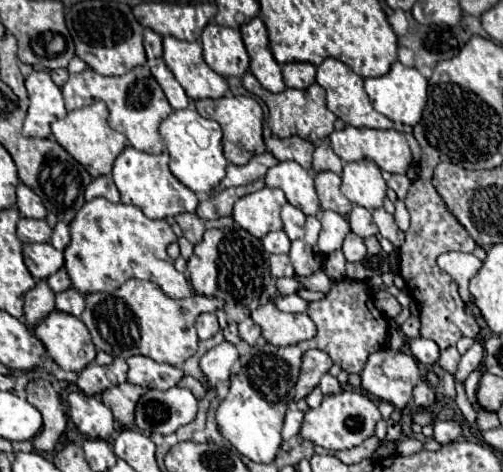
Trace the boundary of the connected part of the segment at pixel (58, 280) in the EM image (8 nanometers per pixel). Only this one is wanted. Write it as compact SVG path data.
M61 267L57 273L53 273L53 275L47 279L47 283L49 283L49 287L51 287L55 293L69 289L69 287L71 287L71 279L69 279L67 269Z

